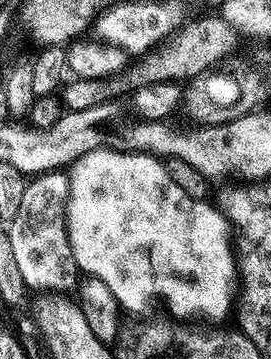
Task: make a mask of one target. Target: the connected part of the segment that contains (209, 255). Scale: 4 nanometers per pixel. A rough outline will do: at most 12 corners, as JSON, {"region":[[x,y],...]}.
{"region":[[155,154],[68,174],[77,271],[121,311],[234,310],[230,222]]}

